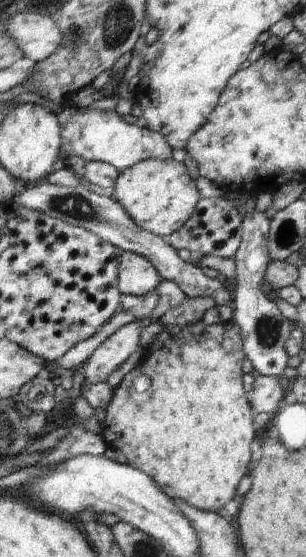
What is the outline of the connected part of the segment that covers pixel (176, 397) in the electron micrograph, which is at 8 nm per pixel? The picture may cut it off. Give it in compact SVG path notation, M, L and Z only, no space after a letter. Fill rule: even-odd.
M203 320L185 326L165 326L165 329L159 334L157 340L151 344L145 352L145 360L134 372L126 376L120 389L115 390L115 398L108 407L107 419L101 424L104 439L108 446L114 450L124 453L129 463L144 472L147 472L152 478L155 478L160 486L172 496L173 499L185 500L188 504L198 507L200 510L208 512L219 512L223 510L229 502L233 502L239 494L239 488L245 480L245 476L249 474L249 464L253 462L253 448L251 444L257 438L258 429L255 428L255 417L257 413L254 411L250 396L247 396L247 388L245 388L245 370L243 370L243 362L247 358L243 331L239 323L233 320L224 320L215 325L209 325ZM147 376L152 382L152 388L144 394L135 394L133 398L133 390L135 391L135 380Z

